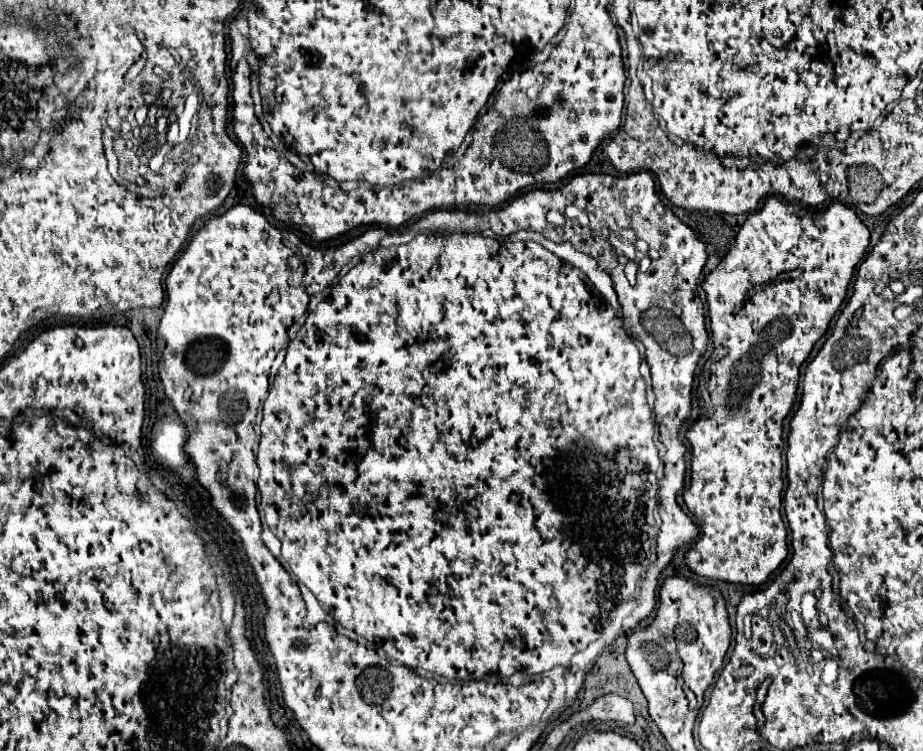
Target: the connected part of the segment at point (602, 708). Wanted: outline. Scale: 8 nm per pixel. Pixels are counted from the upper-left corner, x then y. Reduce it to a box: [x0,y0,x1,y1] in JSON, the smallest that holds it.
[579,693,635,725]

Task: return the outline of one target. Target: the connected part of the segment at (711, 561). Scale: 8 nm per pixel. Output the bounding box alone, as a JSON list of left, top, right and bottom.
[683,197,869,587]

